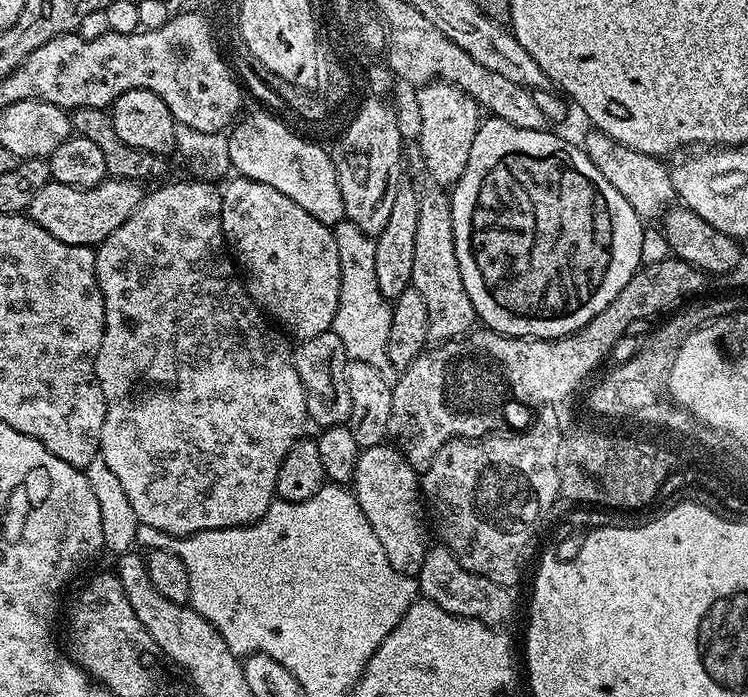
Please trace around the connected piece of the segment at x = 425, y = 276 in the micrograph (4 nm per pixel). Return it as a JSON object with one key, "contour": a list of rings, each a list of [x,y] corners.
{"contour":[[[426,191],[421,195],[411,287],[422,294],[422,302],[426,302],[428,334],[433,341],[458,340],[472,331],[478,317],[462,282],[462,270],[458,266],[458,254],[454,246],[452,202],[447,195],[439,196],[436,192]]]}

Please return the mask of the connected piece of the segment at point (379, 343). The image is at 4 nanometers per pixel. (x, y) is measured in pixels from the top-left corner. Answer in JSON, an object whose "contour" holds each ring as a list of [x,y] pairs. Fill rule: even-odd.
{"contour":[[[345,219],[332,228],[332,233],[334,242],[338,244],[340,301],[330,330],[342,338],[349,361],[366,362],[366,366],[374,366],[379,372],[387,373],[390,368],[388,343],[392,310],[382,290],[378,290],[378,278],[374,276],[375,239]]]}

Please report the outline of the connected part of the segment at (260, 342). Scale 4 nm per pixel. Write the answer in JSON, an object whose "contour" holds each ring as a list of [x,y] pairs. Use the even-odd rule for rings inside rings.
{"contour":[[[195,179],[156,186],[161,188],[149,191],[134,214],[130,214],[130,218],[126,218],[126,222],[122,222],[122,226],[118,226],[118,230],[114,230],[114,234],[110,234],[110,238],[103,240],[95,249],[96,277],[104,299],[104,333],[102,346],[98,346],[96,355],[96,377],[106,402],[106,422],[100,435],[99,459],[110,466],[122,490],[126,490],[126,498],[130,498],[130,506],[134,506],[134,514],[140,523],[154,526],[154,530],[162,530],[173,538],[202,530],[222,530],[253,524],[262,518],[273,500],[277,499],[278,470],[286,454],[290,454],[296,441],[301,439],[303,432],[300,431],[304,424],[309,423],[302,378],[298,378],[298,370],[292,361],[293,345],[288,344],[289,337],[279,327],[269,323],[260,305],[252,301],[225,245],[221,189],[207,179]]]}

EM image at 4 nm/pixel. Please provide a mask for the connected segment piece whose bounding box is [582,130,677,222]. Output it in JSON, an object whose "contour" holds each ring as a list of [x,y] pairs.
{"contour":[[[595,130],[589,133],[582,141],[584,153],[590,158],[590,162],[594,162],[594,166],[598,166],[606,182],[610,182],[610,186],[614,186],[614,190],[618,190],[618,194],[622,194],[622,198],[626,198],[626,202],[630,202],[630,206],[634,206],[636,213],[645,221],[655,221],[652,220],[655,216],[656,219],[663,217],[677,199],[669,165],[659,156],[642,154],[638,150],[630,150],[630,146],[622,146],[622,142],[610,138],[610,134]]]}

